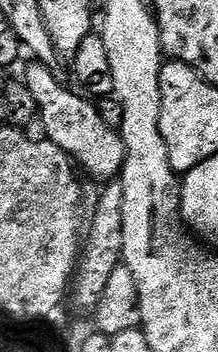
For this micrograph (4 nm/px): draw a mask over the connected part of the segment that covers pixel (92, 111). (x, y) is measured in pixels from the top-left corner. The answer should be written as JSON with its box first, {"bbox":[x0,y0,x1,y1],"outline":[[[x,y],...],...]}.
{"bbox":[23,62,125,182],"outline":[[[29,62],[23,73],[27,90],[31,90],[35,98],[39,125],[45,131],[42,132],[44,139],[59,146],[59,150],[63,150],[82,173],[85,171],[100,182],[118,179],[125,165],[125,147],[120,131],[103,122],[92,99],[78,94],[68,83],[60,84],[53,75],[54,69],[36,62]]]}

